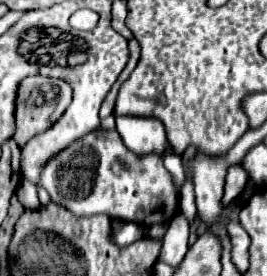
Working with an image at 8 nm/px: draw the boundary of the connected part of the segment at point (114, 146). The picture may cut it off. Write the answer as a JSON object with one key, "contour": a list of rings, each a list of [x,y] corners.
{"contour":[[[93,130],[81,140],[73,142],[65,152],[57,154],[41,174],[41,186],[49,192],[55,204],[65,206],[75,216],[107,214],[113,220],[135,222],[141,226],[165,224],[177,210],[177,192],[173,176],[163,166],[161,158],[155,164],[145,164],[157,154],[135,156],[123,144],[117,130]]]}

